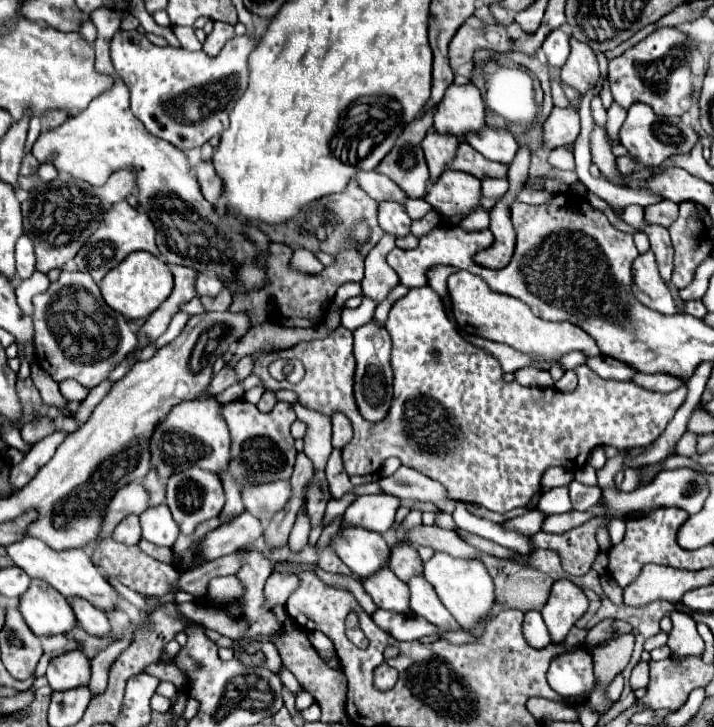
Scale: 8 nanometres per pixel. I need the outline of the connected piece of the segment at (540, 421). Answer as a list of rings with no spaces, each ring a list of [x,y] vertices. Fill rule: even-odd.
[[[430,287],[410,289],[406,297],[402,297],[400,301],[394,303],[394,307],[390,309],[390,315],[388,315],[388,333],[390,333],[390,337],[392,337],[394,397],[392,397],[392,411],[388,413],[388,417],[386,417],[384,421],[380,421],[380,423],[376,423],[376,425],[364,421],[362,415],[356,411],[356,401],[353,393],[356,369],[356,359],[353,353],[353,333],[348,329],[344,329],[344,327],[336,327],[336,329],[332,331],[332,335],[326,337],[326,339],[302,341],[302,343],[298,343],[298,345],[294,345],[294,347],[290,347],[290,349],[284,349],[284,351],[270,351],[270,353],[266,353],[266,355],[258,355],[258,357],[256,357],[256,363],[254,363],[254,373],[256,373],[256,375],[264,381],[264,385],[266,385],[268,389],[272,389],[272,391],[276,391],[276,389],[292,389],[294,393],[298,393],[298,403],[300,403],[302,407],[306,407],[306,409],[318,411],[318,413],[322,413],[322,415],[326,415],[326,417],[332,417],[334,413],[344,413],[344,415],[350,419],[350,423],[352,423],[352,427],[354,427],[354,437],[352,437],[352,441],[346,443],[344,449],[342,449],[344,471],[346,471],[350,477],[352,477],[352,475],[376,475],[376,473],[380,471],[382,461],[386,461],[388,457],[398,457],[398,459],[402,461],[402,465],[412,467],[412,469],[424,473],[426,477],[430,477],[430,479],[434,479],[434,481],[440,481],[440,483],[446,487],[446,491],[448,491],[448,495],[450,495],[452,499],[478,503],[478,505],[482,505],[482,507],[486,507],[486,509],[490,509],[490,511],[496,511],[496,513],[508,513],[508,511],[512,511],[512,509],[516,509],[516,507],[526,507],[526,505],[534,499],[534,495],[542,493],[542,473],[544,473],[548,467],[556,467],[556,465],[558,465],[558,467],[564,467],[564,469],[568,469],[568,471],[576,471],[576,467],[584,467],[584,465],[586,465],[590,451],[592,451],[594,447],[598,447],[598,445],[612,445],[612,447],[616,447],[616,449],[620,449],[620,451],[622,451],[622,449],[628,449],[628,447],[650,445],[652,441],[656,441],[656,439],[662,435],[662,431],[666,429],[666,425],[670,423],[670,419],[674,417],[676,409],[682,405],[682,401],[686,399],[686,393],[688,393],[686,385],[682,385],[682,387],[678,387],[676,391],[670,391],[670,393],[654,393],[654,391],[648,391],[648,389],[636,385],[634,381],[602,379],[602,377],[598,377],[588,365],[578,365],[578,367],[576,367],[578,387],[576,387],[576,391],[564,393],[564,395],[558,395],[556,389],[528,389],[528,391],[526,391],[526,387],[522,387],[522,385],[518,385],[518,383],[504,383],[504,381],[502,381],[502,367],[498,365],[498,361],[496,361],[490,353],[486,353],[486,351],[482,351],[482,349],[478,349],[478,347],[474,347],[474,345],[468,343],[465,337],[463,337],[464,335],[457,330],[456,325],[446,317],[440,297],[438,297],[438,295],[434,293],[434,289],[430,289]],[[436,351],[440,351],[440,361],[434,361],[434,353],[436,353]],[[276,359],[298,359],[298,361],[302,361],[302,365],[306,367],[306,379],[302,379],[302,381],[296,383],[296,385],[292,385],[292,383],[282,383],[282,381],[272,379],[270,373],[268,373],[268,365],[270,365],[272,361],[276,361]]]

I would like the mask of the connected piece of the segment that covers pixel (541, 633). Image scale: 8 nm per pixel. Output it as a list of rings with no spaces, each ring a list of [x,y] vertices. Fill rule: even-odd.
[[[528,611],[524,615],[524,635],[526,635],[526,639],[530,639],[530,643],[534,647],[544,647],[546,643],[550,643],[548,629],[538,611]]]

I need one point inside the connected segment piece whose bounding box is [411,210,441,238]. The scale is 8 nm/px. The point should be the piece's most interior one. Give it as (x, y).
(420, 227)

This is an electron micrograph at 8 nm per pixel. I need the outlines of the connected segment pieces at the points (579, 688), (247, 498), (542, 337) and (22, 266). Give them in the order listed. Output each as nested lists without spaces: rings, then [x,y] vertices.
[[[582,647],[576,653],[562,653],[550,661],[546,673],[548,685],[566,697],[572,695],[588,695],[594,685],[592,671],[592,651],[584,651]]]
[[[290,481],[262,483],[242,491],[246,511],[250,511],[254,517],[258,517],[264,523],[272,521],[274,515],[286,507],[290,497],[292,497]]]
[[[460,271],[456,275],[450,275],[448,277],[448,295],[452,299],[454,319],[462,333],[486,337],[486,339],[498,341],[498,343],[506,343],[506,345],[514,347],[516,351],[534,357],[536,363],[540,357],[544,361],[554,360],[553,366],[559,367],[560,365],[555,361],[574,349],[584,351],[590,357],[600,353],[596,341],[582,329],[578,329],[578,325],[570,325],[570,321],[560,321],[560,323],[544,321],[538,315],[534,315],[532,309],[524,301],[518,301],[510,295],[490,291],[486,287],[486,283],[472,273]]]
[[[22,235],[16,243],[16,273],[20,279],[34,273],[34,243],[26,235]]]

